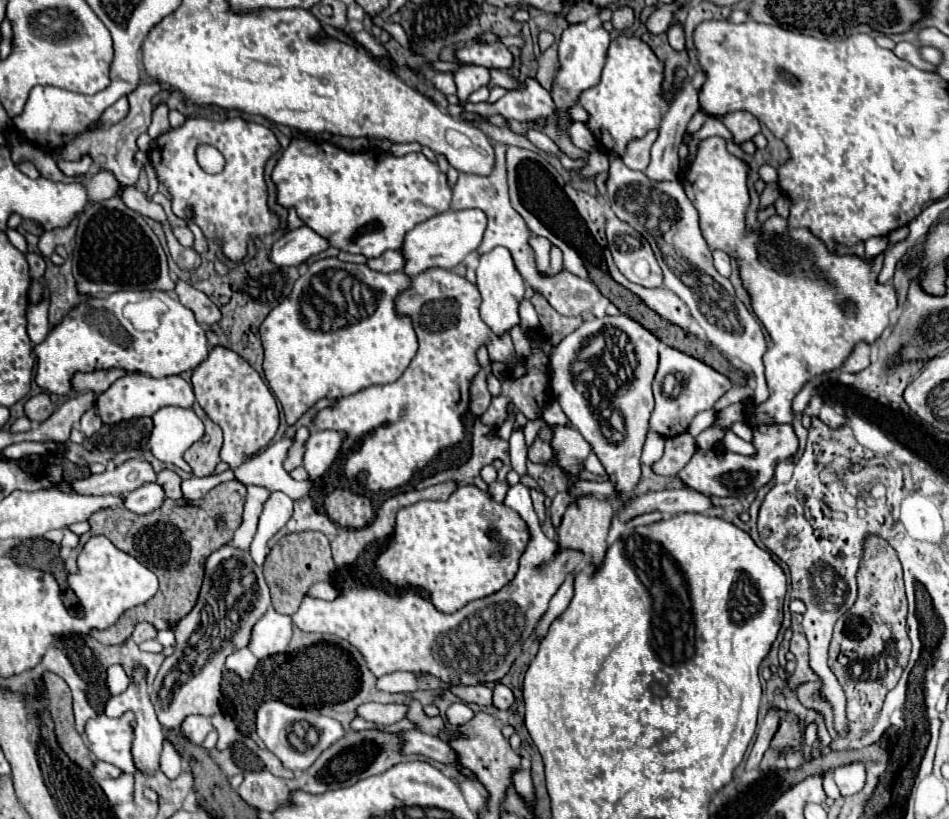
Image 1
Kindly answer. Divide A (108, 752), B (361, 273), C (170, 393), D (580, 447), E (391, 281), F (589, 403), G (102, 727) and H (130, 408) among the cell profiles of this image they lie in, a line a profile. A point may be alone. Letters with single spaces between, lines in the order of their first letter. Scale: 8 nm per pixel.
A G
B E
C H
D
F

